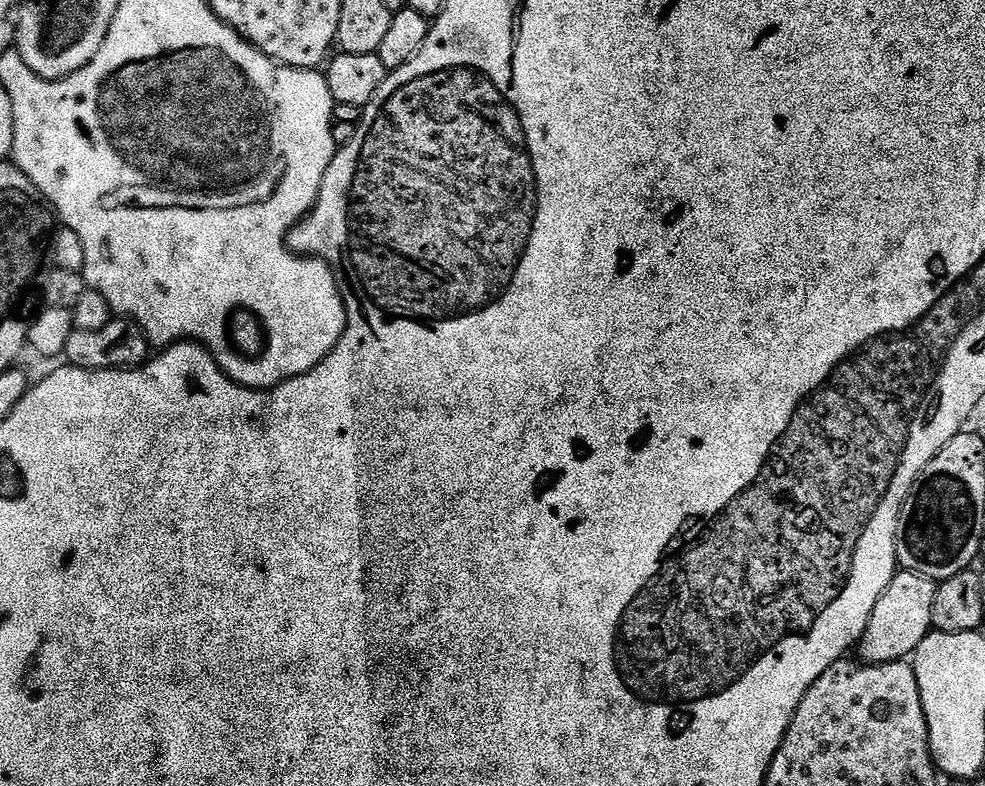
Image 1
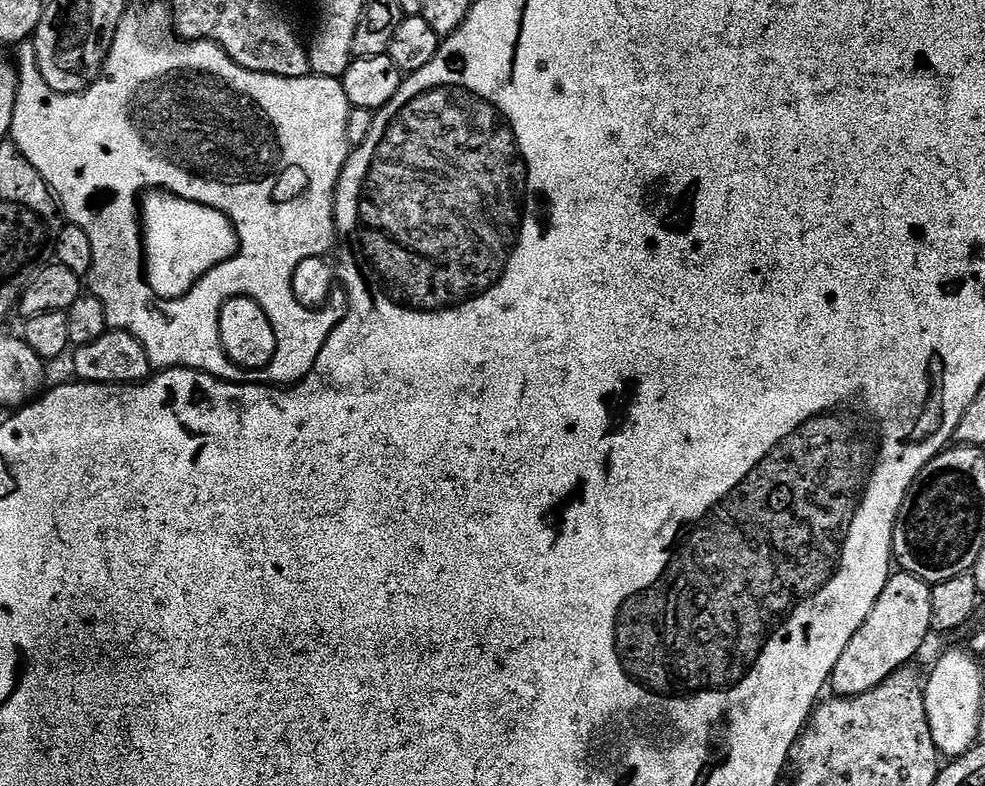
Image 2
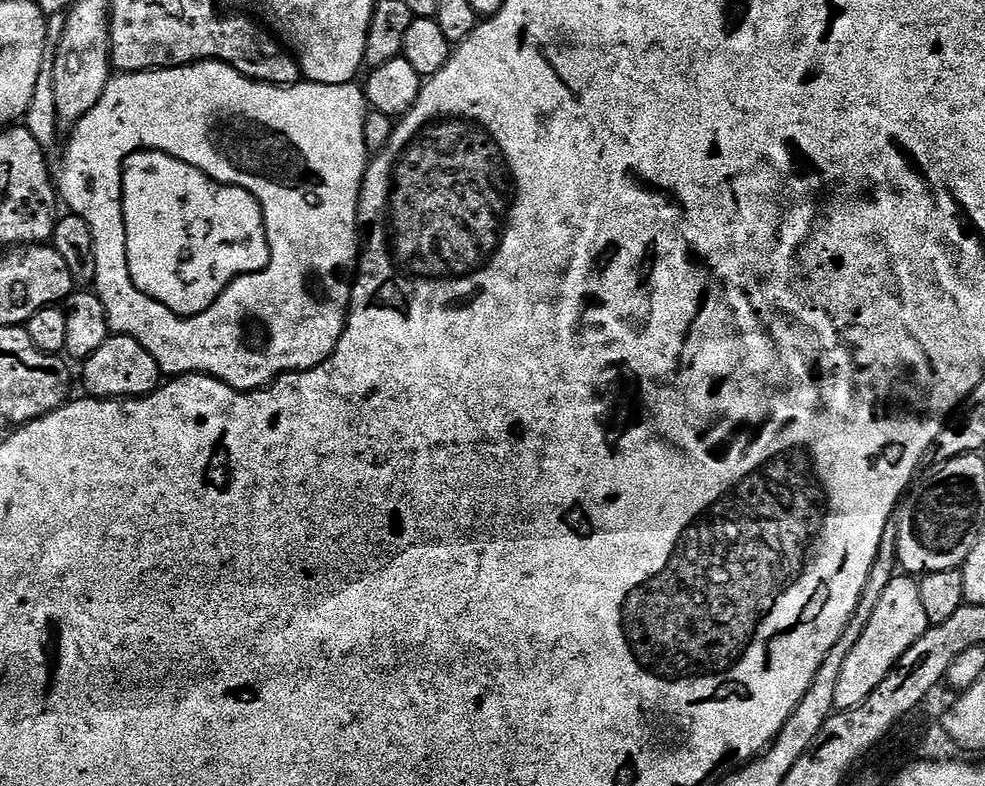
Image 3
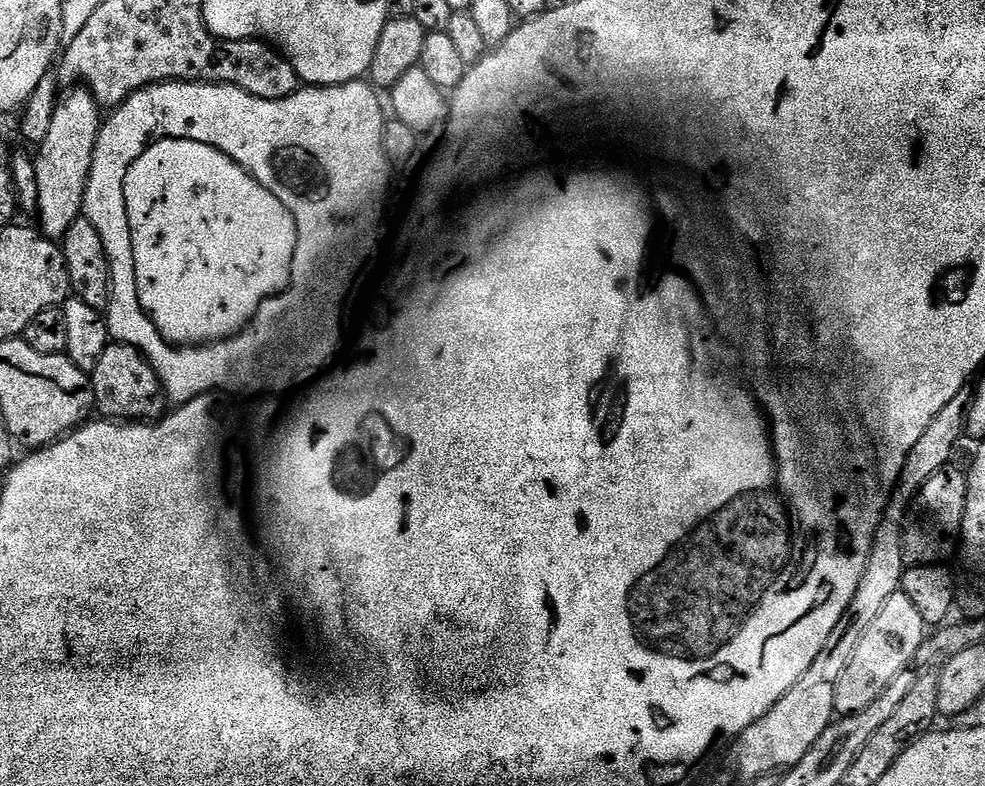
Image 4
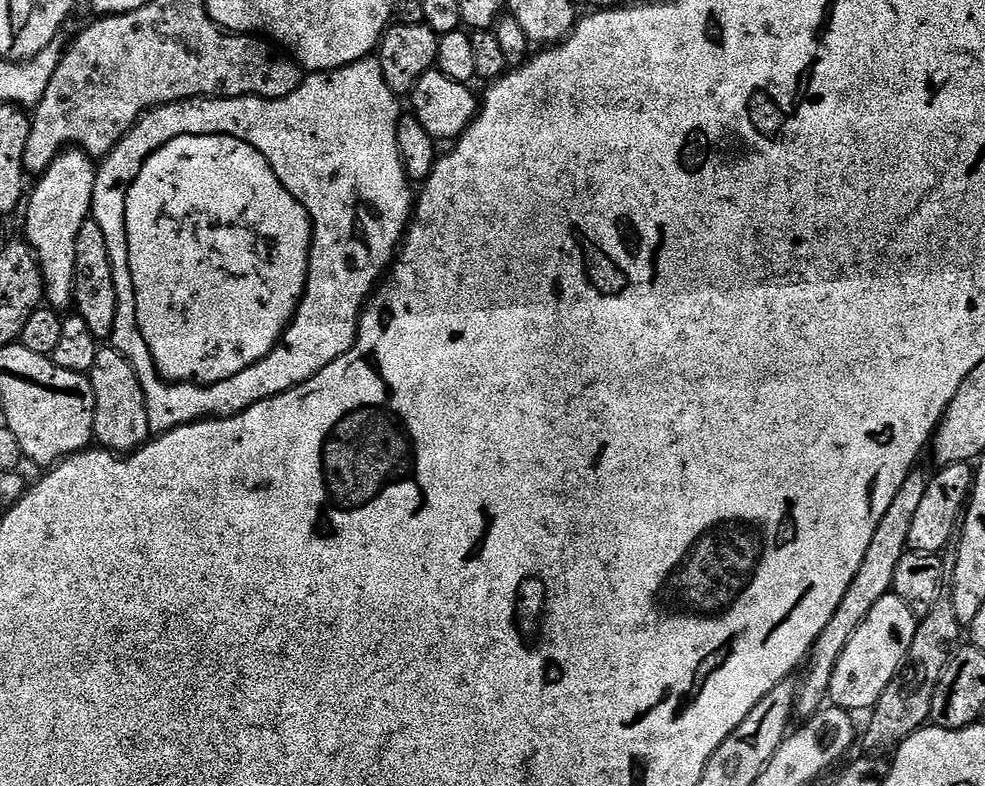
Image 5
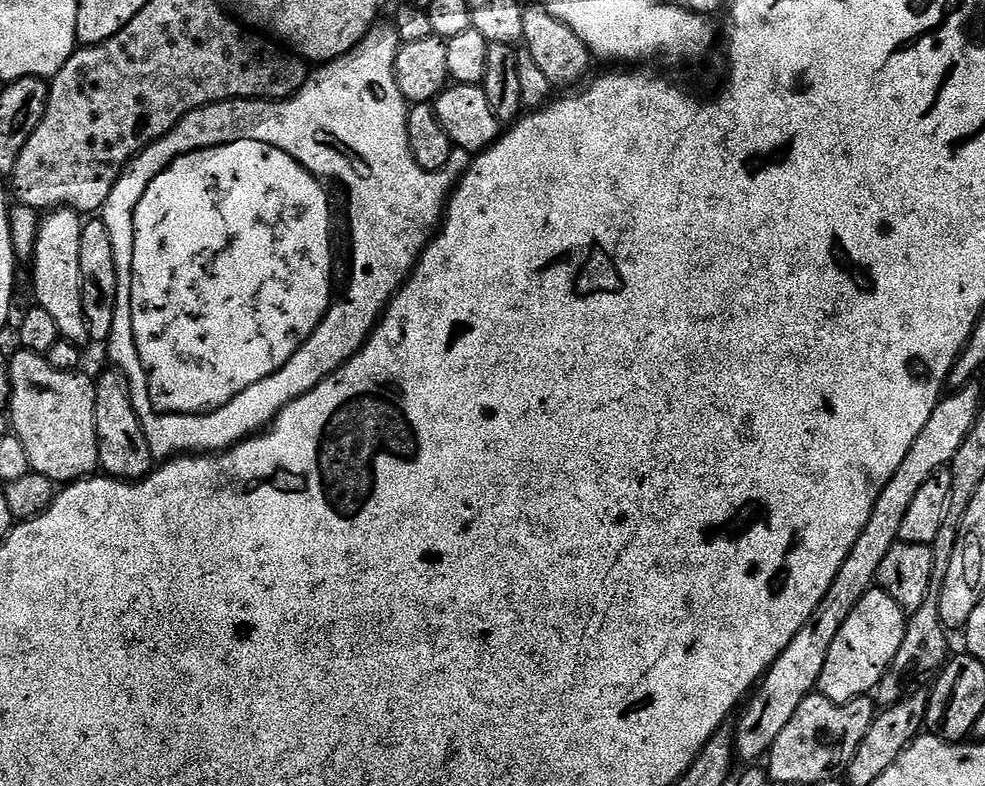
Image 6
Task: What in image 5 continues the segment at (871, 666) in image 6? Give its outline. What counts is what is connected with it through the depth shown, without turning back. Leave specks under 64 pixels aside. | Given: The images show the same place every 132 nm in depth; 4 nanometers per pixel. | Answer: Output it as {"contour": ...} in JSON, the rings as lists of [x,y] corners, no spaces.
{"contour":[[[895,594],[878,598],[870,614],[866,614],[862,626],[858,626],[850,642],[846,642],[846,650],[842,650],[834,666],[828,687],[828,700],[849,714],[867,713],[875,708],[882,690],[890,686],[904,665],[910,642],[914,642],[917,623],[918,617],[912,613],[910,606],[906,606],[906,602],[902,602],[902,598]]]}

